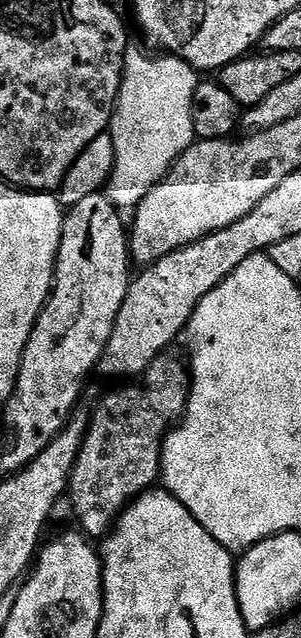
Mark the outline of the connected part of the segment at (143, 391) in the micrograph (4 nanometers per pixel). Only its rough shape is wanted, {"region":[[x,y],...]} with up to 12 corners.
{"region":[[159,356],[93,409],[68,485],[105,537],[159,483],[187,361]]}

